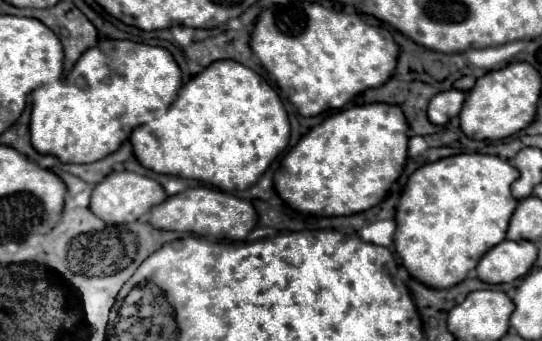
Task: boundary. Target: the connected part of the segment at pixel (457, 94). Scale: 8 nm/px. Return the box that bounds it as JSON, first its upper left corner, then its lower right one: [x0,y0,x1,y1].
[428,89,466,125]

